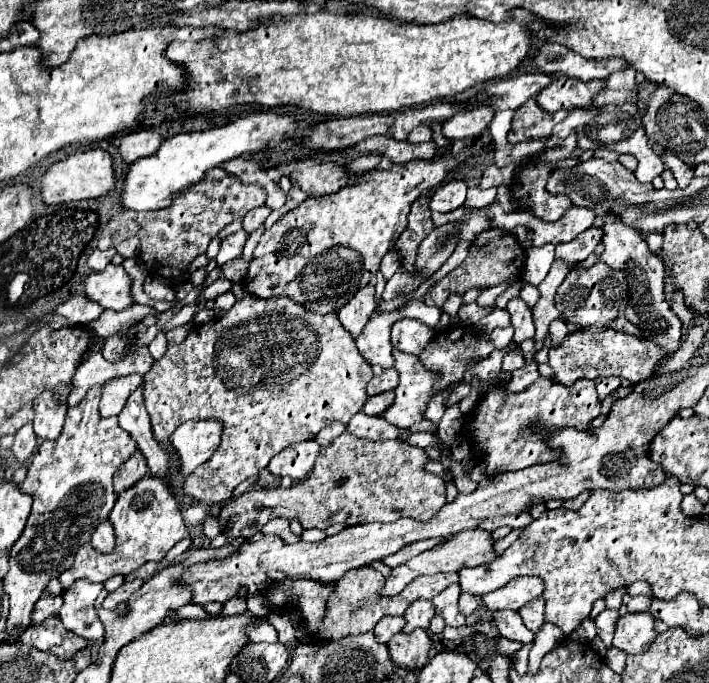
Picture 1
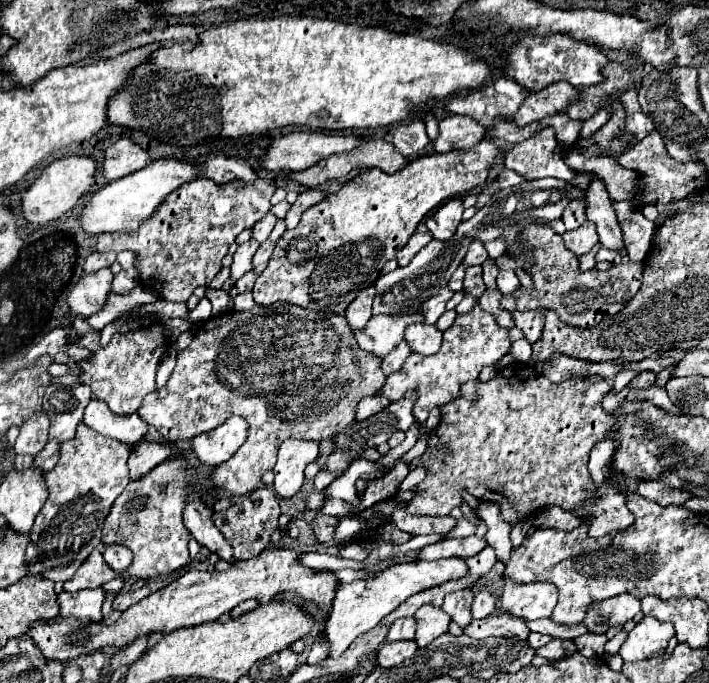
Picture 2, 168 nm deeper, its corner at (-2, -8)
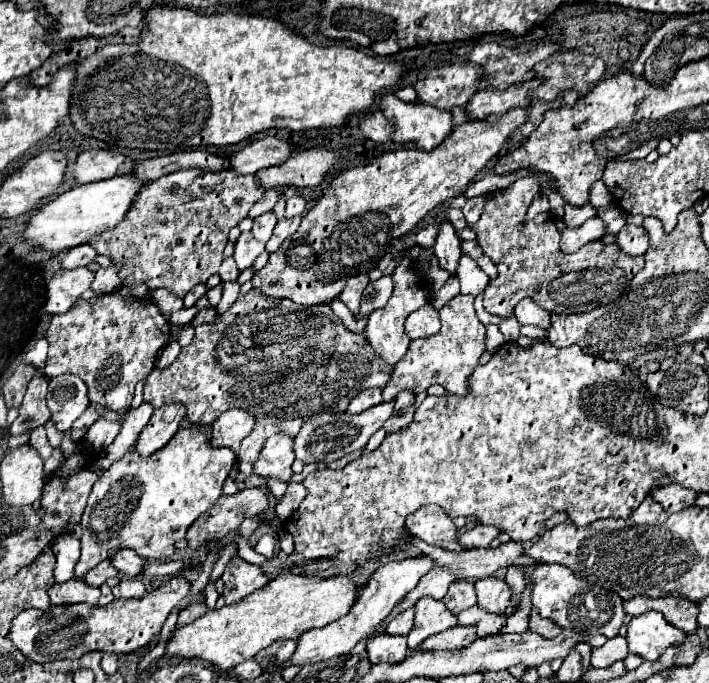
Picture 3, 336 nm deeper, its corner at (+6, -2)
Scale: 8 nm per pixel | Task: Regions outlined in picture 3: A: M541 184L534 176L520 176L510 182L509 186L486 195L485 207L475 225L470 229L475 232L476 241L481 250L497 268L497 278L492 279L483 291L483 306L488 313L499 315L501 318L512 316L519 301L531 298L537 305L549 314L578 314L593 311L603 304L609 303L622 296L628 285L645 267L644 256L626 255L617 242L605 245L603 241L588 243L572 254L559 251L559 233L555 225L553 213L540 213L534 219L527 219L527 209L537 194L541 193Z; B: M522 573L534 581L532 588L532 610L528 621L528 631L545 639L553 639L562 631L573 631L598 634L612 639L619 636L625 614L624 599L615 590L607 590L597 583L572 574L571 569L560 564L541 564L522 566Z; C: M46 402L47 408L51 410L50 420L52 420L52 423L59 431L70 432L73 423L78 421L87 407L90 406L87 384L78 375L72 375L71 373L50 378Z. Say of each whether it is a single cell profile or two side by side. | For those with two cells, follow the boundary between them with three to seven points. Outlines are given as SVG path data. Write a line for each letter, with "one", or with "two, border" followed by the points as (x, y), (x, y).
A: one
B: two, border (532, 608), (543, 617), (550, 618), (563, 630)
C: one

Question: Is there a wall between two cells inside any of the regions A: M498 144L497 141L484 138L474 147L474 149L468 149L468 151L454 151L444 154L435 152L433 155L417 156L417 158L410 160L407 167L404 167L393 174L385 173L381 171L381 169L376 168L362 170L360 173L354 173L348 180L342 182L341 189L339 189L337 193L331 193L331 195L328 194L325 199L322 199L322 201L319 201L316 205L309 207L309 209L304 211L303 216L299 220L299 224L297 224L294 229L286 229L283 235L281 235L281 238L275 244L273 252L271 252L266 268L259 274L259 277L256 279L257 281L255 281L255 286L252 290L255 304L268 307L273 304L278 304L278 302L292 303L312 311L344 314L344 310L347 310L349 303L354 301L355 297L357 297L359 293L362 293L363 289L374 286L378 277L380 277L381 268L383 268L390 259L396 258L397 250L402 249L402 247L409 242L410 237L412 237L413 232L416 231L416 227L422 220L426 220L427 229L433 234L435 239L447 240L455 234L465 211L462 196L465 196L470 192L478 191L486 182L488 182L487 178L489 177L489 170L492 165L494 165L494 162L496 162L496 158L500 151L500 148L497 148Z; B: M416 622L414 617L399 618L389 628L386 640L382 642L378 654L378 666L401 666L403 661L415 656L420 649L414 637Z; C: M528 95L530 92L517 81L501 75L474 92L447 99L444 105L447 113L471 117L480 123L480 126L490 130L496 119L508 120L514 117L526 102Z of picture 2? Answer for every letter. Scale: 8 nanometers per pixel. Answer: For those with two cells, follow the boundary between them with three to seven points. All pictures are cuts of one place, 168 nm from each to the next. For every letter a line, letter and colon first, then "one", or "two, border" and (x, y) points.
A: two, border (461, 196), (452, 196), (444, 200), (425, 219)
B: two, border (413, 640), (399, 640), (385, 641)
C: one

